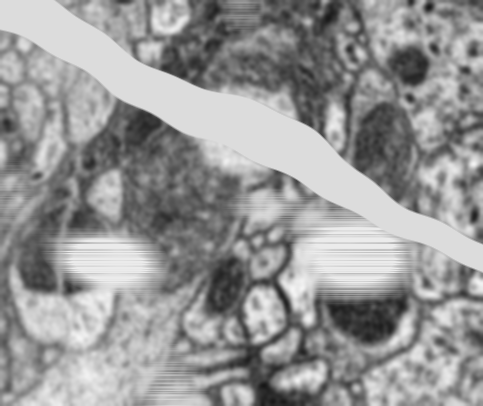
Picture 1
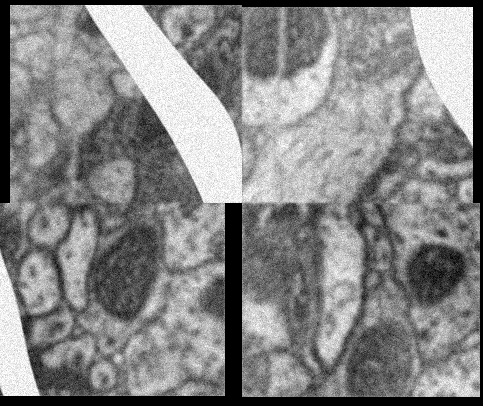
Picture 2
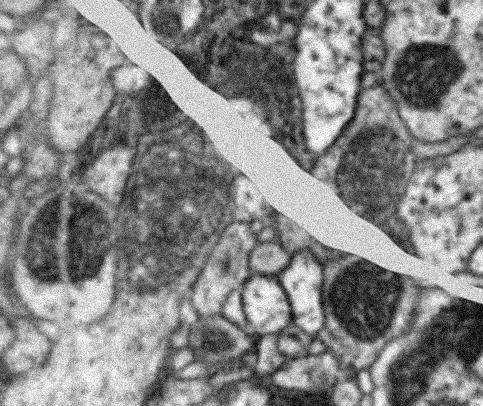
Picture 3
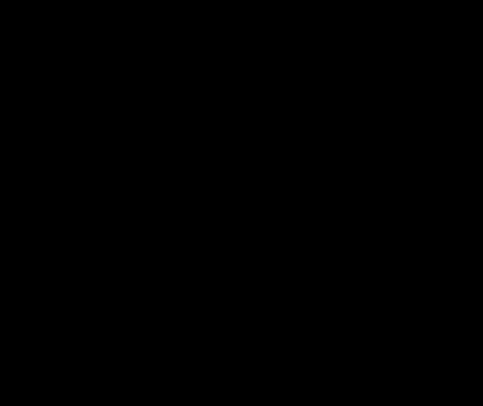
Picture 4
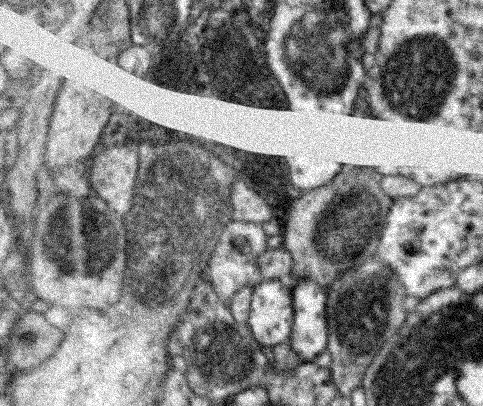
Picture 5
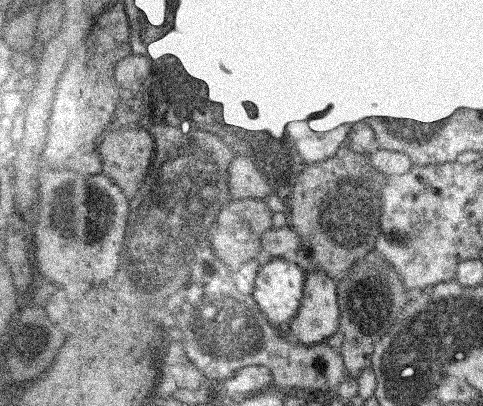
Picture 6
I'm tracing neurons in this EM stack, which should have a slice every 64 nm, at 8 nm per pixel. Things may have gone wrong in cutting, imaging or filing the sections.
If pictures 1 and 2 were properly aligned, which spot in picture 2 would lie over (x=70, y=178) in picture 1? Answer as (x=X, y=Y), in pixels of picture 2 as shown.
(x=68, y=160)

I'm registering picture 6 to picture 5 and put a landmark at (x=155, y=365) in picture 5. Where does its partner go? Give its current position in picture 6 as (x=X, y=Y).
(x=157, y=346)

